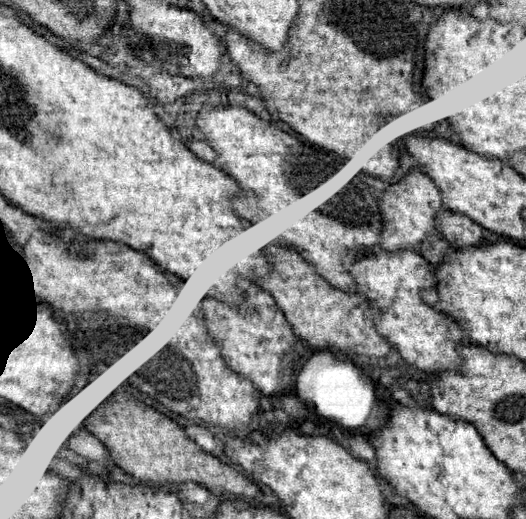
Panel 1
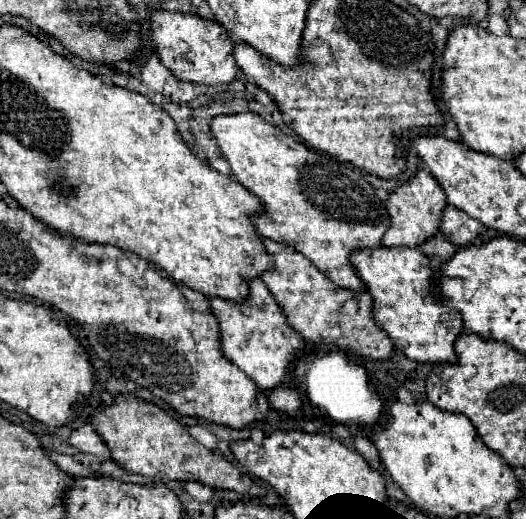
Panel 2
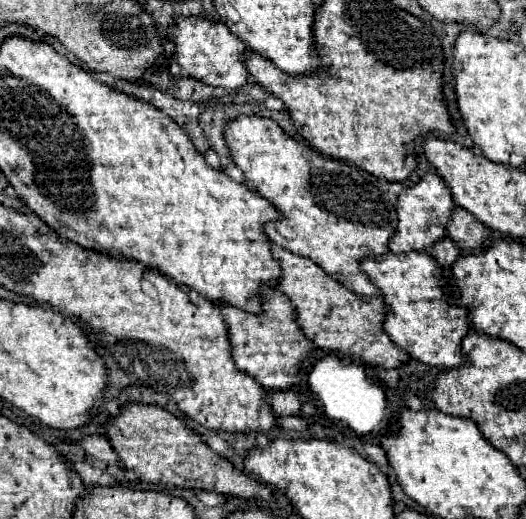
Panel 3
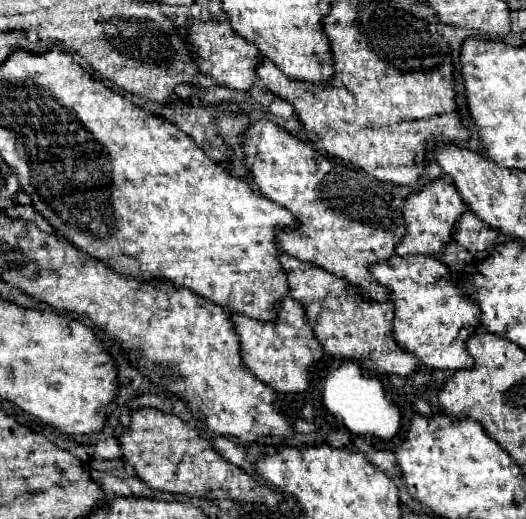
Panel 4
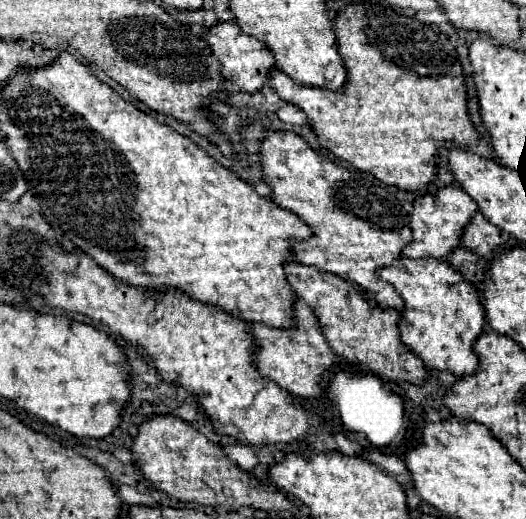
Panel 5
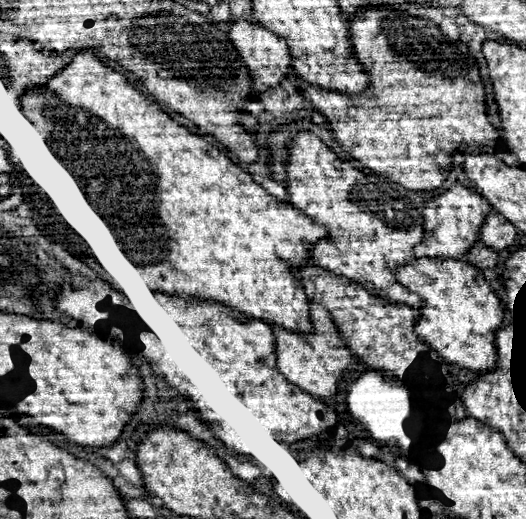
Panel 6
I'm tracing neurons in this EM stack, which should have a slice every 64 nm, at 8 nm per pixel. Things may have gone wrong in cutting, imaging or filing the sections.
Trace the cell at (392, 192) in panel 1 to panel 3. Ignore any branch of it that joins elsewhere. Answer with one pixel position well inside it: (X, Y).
(423, 211)

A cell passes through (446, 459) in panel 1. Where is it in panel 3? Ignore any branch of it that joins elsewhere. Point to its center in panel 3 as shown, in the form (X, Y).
(445, 463)

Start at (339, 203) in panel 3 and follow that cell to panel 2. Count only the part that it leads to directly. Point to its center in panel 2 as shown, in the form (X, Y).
(326, 208)

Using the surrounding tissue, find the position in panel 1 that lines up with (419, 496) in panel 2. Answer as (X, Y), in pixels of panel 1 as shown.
(426, 505)

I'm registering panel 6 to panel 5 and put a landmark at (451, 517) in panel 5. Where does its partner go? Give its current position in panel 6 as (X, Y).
(454, 515)

